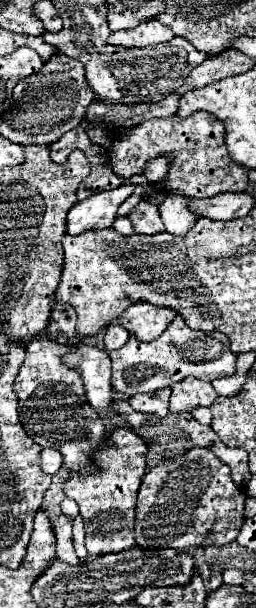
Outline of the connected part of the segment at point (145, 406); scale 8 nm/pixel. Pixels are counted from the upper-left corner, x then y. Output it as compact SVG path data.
M165 387L165 389L157 389L157 391L151 391L151 393L143 393L143 395L135 395L131 397L131 407L135 411L141 411L141 413L153 413L153 415L159 415L159 417L165 417L169 413L167 405L169 405L169 395L171 395L171 389Z

